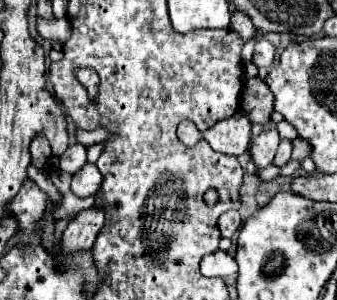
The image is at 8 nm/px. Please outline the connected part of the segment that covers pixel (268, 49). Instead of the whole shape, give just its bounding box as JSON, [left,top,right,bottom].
[253,38,277,68]

